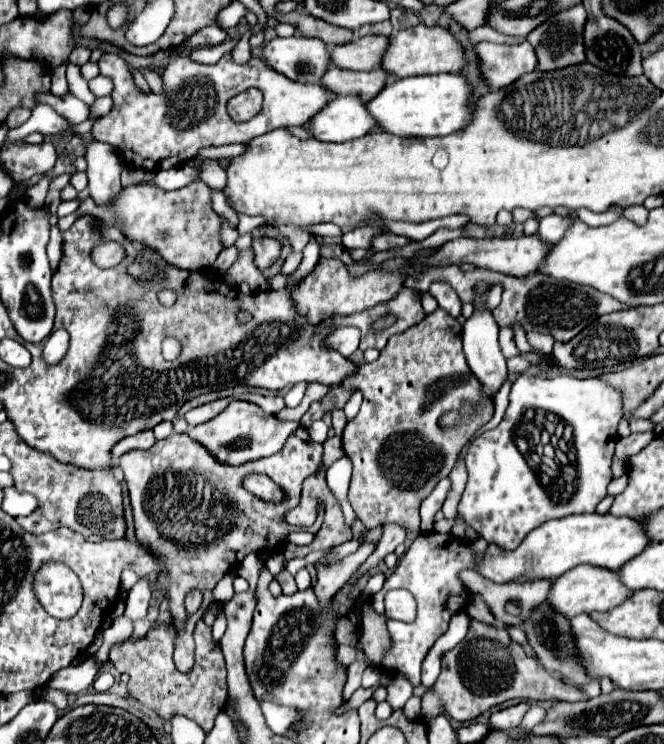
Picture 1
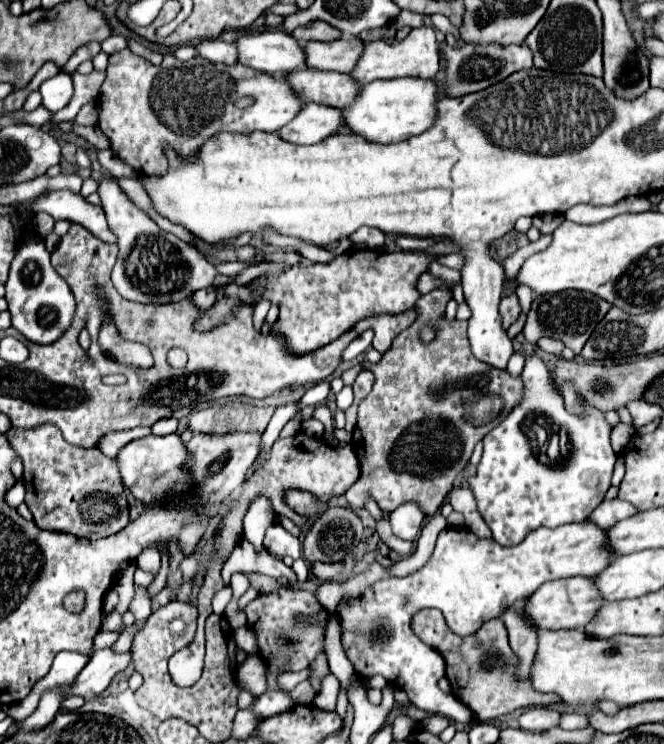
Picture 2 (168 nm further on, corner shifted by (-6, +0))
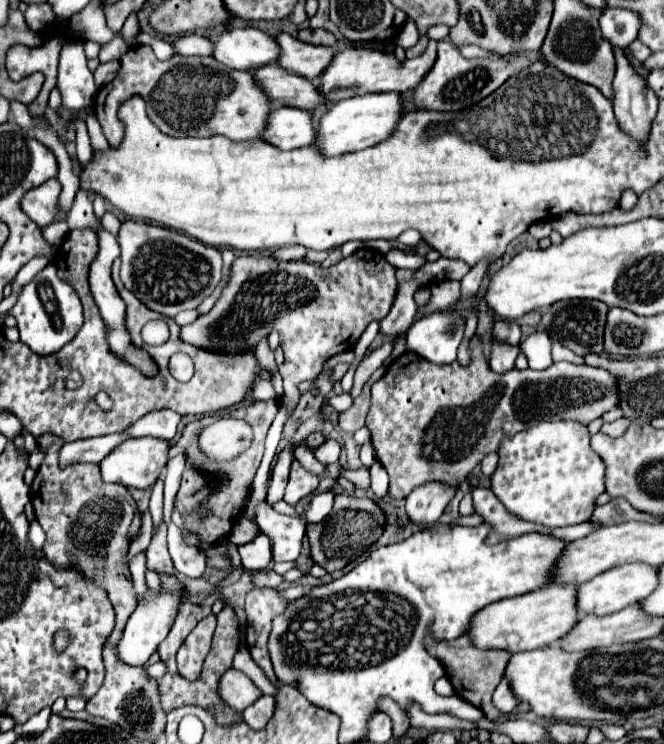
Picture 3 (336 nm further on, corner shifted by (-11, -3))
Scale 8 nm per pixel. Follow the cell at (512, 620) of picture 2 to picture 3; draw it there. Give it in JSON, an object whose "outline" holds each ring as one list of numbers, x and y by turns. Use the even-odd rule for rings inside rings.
{"outline":[[503,679,499,685,497,685,497,689,495,689,495,693,493,693,493,703,495,703,495,707,499,709,499,711,503,711,503,713,511,713,515,707,517,707,517,699,515,697,511,697,511,689,507,687,507,679]]}

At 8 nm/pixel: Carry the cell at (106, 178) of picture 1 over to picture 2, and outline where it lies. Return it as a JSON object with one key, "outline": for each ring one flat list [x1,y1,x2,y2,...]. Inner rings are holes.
{"outline":[[104,178,98,192,102,196,108,226,118,238,116,244,120,252,112,268,112,282,122,298,142,304,172,304,188,298,196,290,212,286,216,276,214,264,210,264,194,246,178,240,170,232,160,230,158,224,146,212,134,206,134,202,122,192,116,178]]}

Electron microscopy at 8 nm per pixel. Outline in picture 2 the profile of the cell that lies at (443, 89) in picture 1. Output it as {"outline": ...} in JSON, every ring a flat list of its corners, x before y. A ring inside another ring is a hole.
{"outline":[[398,78,398,80,376,80,364,84,356,96,356,100,342,108,344,128,352,134,376,142,376,144,392,144,408,140,410,136,422,134,434,122,438,100,438,88,432,80,412,80,412,78]]}

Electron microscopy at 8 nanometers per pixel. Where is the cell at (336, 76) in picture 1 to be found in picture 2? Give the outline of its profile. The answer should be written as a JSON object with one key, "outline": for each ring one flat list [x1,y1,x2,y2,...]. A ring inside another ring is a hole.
{"outline":[[314,68,292,70,284,74,290,88,304,100,344,108,354,100,354,92,358,92,358,84,350,84,350,76,338,72,318,72]]}

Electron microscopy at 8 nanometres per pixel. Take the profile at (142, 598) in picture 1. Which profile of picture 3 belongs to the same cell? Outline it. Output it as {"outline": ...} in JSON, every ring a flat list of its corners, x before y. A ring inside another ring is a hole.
{"outline":[[161,479,153,485,149,513,151,513,151,519,153,519,153,535,155,535,157,529,161,527,161,523,163,523,163,481]]}

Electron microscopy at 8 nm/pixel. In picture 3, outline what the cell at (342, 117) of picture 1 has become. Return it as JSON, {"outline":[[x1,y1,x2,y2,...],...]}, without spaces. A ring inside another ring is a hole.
{"outline":[[279,107,269,115,263,139,277,149,289,151,313,143,313,117,309,111,295,107]]}

